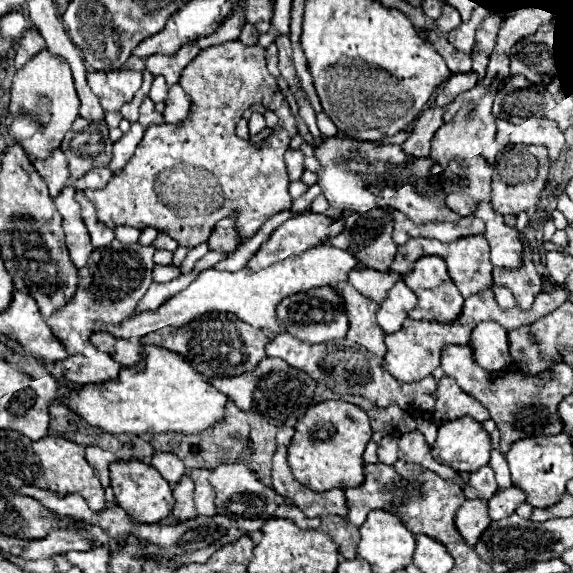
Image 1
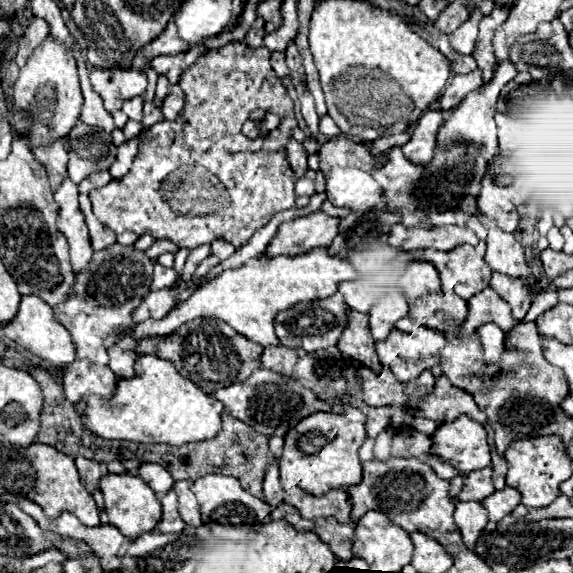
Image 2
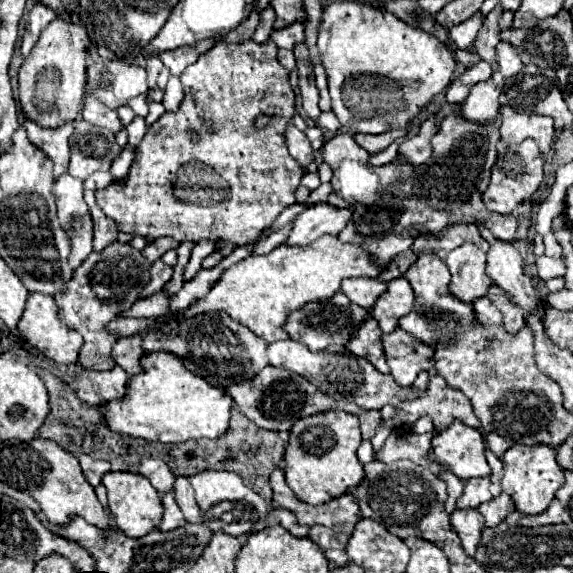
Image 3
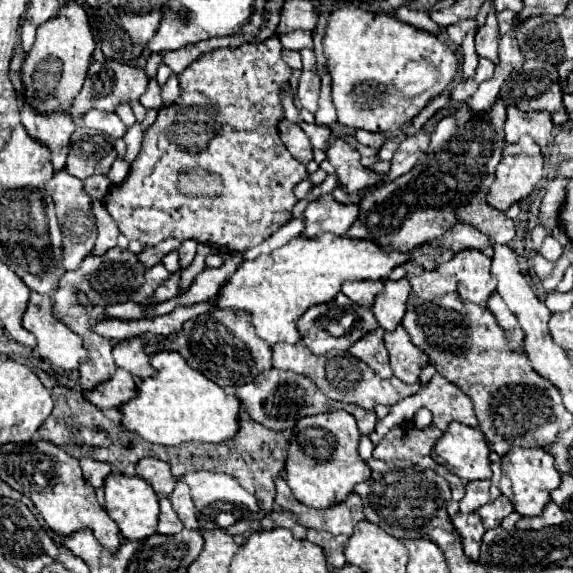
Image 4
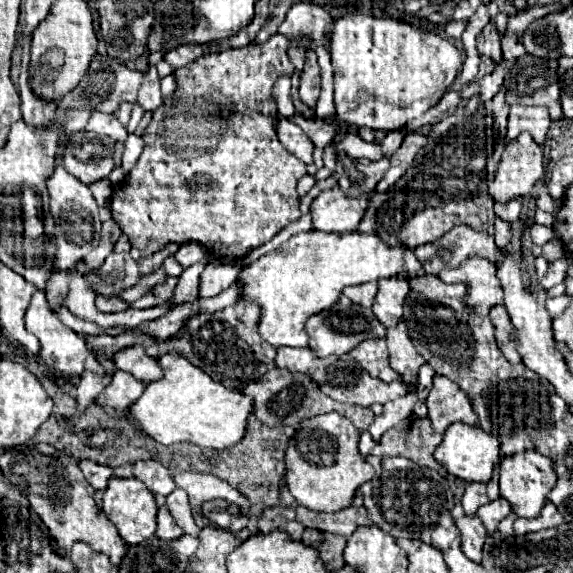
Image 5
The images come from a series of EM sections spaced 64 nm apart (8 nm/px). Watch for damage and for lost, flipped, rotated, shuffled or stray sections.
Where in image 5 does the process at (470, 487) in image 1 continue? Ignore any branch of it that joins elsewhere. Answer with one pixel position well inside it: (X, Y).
(475, 496)

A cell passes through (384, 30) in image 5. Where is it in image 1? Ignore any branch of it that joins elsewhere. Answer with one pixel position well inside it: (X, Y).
(374, 73)

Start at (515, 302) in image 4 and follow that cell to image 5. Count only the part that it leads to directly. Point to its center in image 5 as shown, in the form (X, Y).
(534, 338)

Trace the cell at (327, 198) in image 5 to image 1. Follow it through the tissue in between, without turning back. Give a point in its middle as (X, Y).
(296, 236)

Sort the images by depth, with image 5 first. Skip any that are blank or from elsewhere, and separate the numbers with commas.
5, 4, 3, 2, 1

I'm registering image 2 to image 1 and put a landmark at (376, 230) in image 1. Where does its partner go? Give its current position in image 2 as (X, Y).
(365, 239)

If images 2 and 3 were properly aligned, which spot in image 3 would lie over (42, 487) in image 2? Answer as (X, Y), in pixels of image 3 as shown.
(46, 482)

